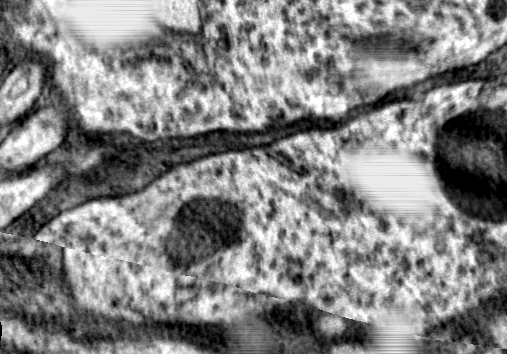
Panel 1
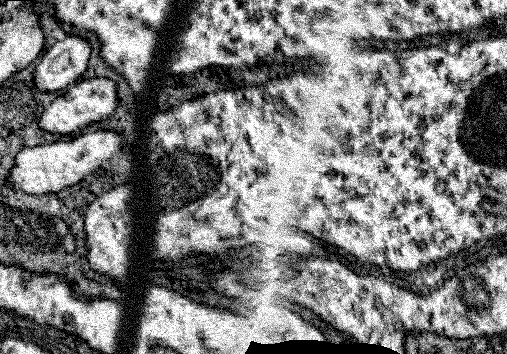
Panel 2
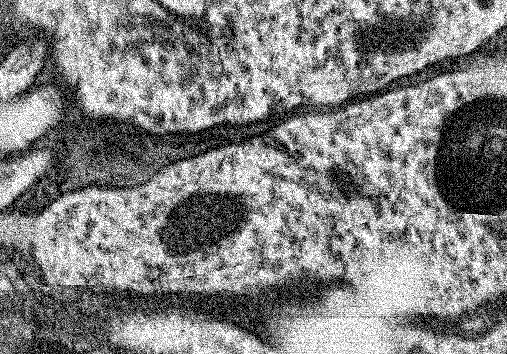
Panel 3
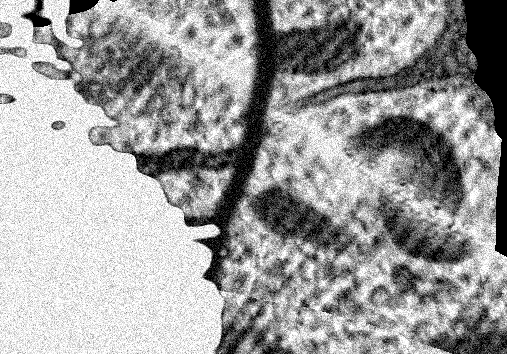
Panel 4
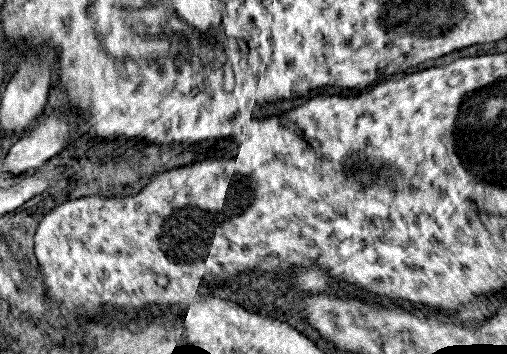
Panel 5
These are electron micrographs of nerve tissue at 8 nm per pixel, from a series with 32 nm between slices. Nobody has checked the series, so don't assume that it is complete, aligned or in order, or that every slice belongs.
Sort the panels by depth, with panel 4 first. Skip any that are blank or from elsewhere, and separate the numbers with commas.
4, 5, 3, 1, 2

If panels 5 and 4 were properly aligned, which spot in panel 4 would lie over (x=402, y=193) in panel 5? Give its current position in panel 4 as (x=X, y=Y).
(x=325, y=246)

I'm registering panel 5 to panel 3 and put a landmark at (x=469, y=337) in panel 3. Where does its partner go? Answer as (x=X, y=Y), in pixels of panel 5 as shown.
(x=466, y=325)

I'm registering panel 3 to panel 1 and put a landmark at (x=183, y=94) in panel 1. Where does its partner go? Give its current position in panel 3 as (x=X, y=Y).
(x=189, y=82)

